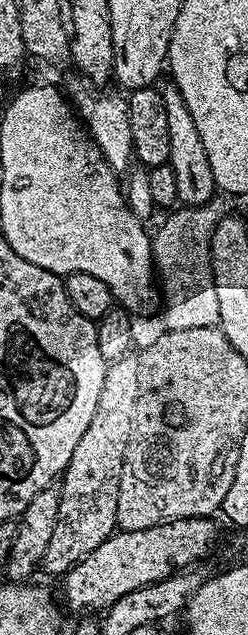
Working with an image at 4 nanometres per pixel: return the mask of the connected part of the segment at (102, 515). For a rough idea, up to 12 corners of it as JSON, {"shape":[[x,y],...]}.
{"shape":[[106,365],[60,480],[42,568],[61,577],[118,523],[140,366]]}

